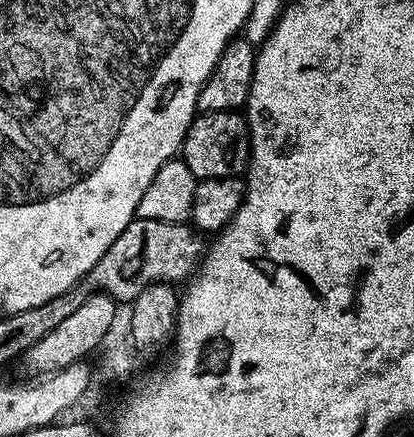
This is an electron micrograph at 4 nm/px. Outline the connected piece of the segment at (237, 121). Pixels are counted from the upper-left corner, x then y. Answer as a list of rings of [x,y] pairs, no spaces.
[[[238,111],[195,114],[186,130],[180,157],[199,181],[241,176],[250,162],[250,130],[246,128],[245,114]]]

